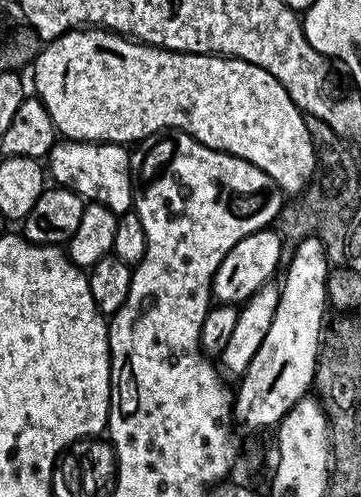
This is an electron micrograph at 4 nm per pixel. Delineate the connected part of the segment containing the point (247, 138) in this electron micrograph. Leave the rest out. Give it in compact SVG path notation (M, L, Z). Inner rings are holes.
M88 26L86 28L74 28L72 32L61 34L55 40L46 41L33 63L34 70L34 95L39 97L39 101L45 106L45 110L49 110L49 118L53 118L55 131L62 139L91 140L95 144L131 146L134 140L144 139L143 141L146 141L148 138L162 133L159 132L162 128L167 128L166 130L176 132L188 132L193 139L205 146L216 148L218 152L227 152L231 156L241 158L245 162L265 170L265 174L269 174L269 178L273 178L285 194L291 194L291 192L295 192L294 194L302 193L316 174L314 142L309 136L309 131L306 130L303 113L291 101L289 94L281 86L281 82L277 82L277 78L273 78L273 74L261 70L261 66L253 66L249 62L236 60L230 56L198 56L188 52L171 52L168 48L155 48L152 44L140 44L137 40L120 36L118 32L109 32L105 28Z

